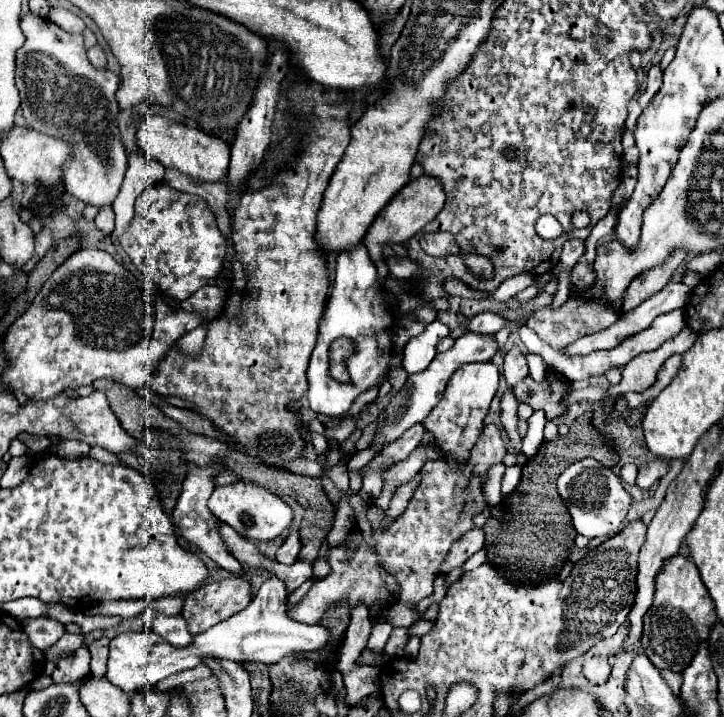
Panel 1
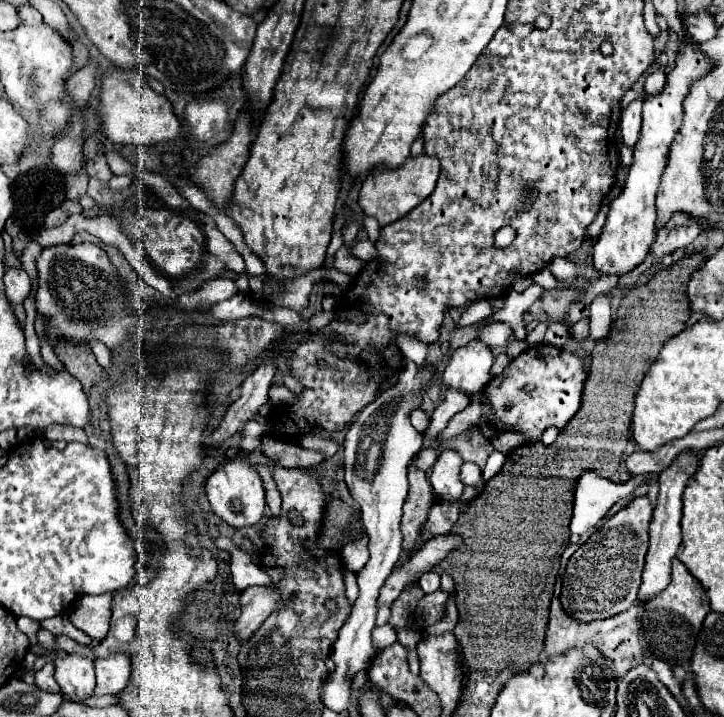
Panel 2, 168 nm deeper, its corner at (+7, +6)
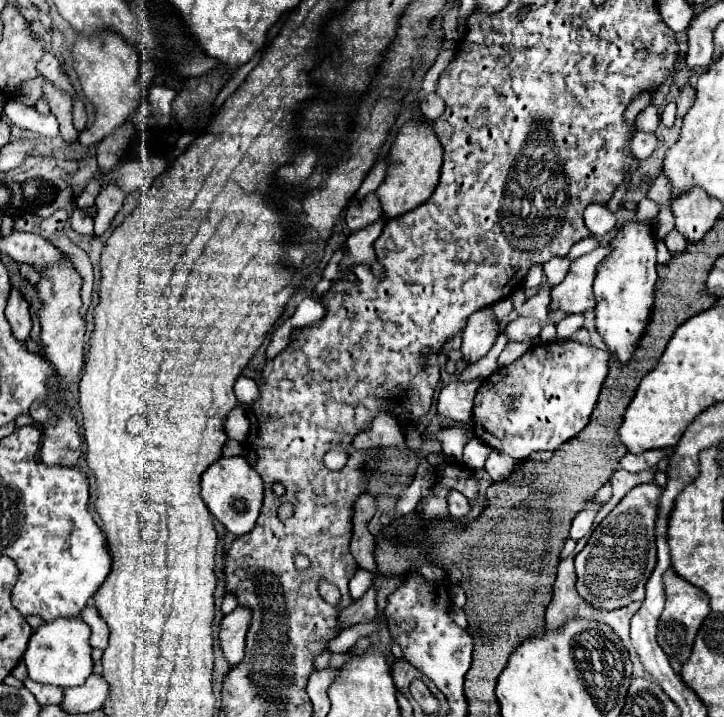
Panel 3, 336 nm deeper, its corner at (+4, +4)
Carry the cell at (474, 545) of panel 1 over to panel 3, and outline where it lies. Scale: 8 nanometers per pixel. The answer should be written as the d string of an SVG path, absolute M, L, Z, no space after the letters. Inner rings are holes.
M370 588L360 600L352 602L344 614L340 614L340 626L346 628L350 624L360 624L360 622L372 622L376 618L376 588Z

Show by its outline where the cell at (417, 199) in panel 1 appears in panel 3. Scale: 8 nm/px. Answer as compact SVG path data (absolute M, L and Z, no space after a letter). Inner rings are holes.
M406 122L390 146L386 180L376 190L384 216L396 218L396 216L406 214L406 212L418 208L420 204L424 204L432 196L432 192L438 184L440 168L442 168L442 146L440 146L436 134L424 122L422 124Z

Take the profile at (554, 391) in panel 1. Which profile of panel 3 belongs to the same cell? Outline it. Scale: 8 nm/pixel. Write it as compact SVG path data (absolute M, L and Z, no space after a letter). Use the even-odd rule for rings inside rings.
M544 342L532 346L522 358L508 366L500 366L492 376L488 376L476 392L474 398L474 434L494 450L506 452L516 460L530 458L536 450L556 450L566 440L574 438L590 420L594 404L598 400L602 382L608 374L606 350L598 350L580 342ZM516 398L516 404L510 406L508 400Z

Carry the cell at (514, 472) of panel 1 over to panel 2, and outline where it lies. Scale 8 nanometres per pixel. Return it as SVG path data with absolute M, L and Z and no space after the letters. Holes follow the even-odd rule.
M495 450L495 452L489 456L489 460L487 460L485 468L483 468L483 478L485 478L485 480L491 480L491 478L501 470L503 462L505 462L505 456Z

